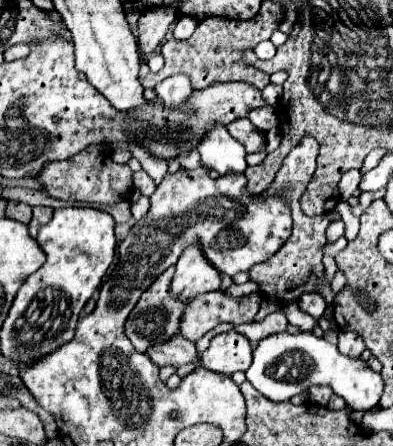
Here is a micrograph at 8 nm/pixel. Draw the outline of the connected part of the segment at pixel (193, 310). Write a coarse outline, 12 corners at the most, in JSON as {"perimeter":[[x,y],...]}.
{"perimeter":[[262,293],[194,297],[180,333],[198,341],[218,323],[254,321]]}

